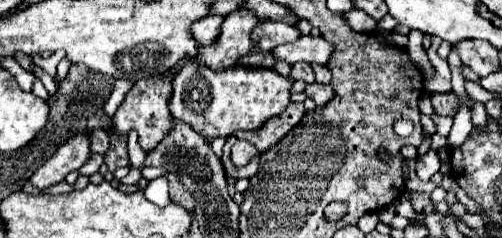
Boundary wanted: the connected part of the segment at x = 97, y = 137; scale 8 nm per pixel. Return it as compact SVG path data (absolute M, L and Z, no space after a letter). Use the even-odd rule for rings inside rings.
M94 130L94 132L90 132L90 138L92 138L92 142L90 142L92 152L104 156L104 154L110 150L110 138L108 138L108 134L106 134L104 130Z

